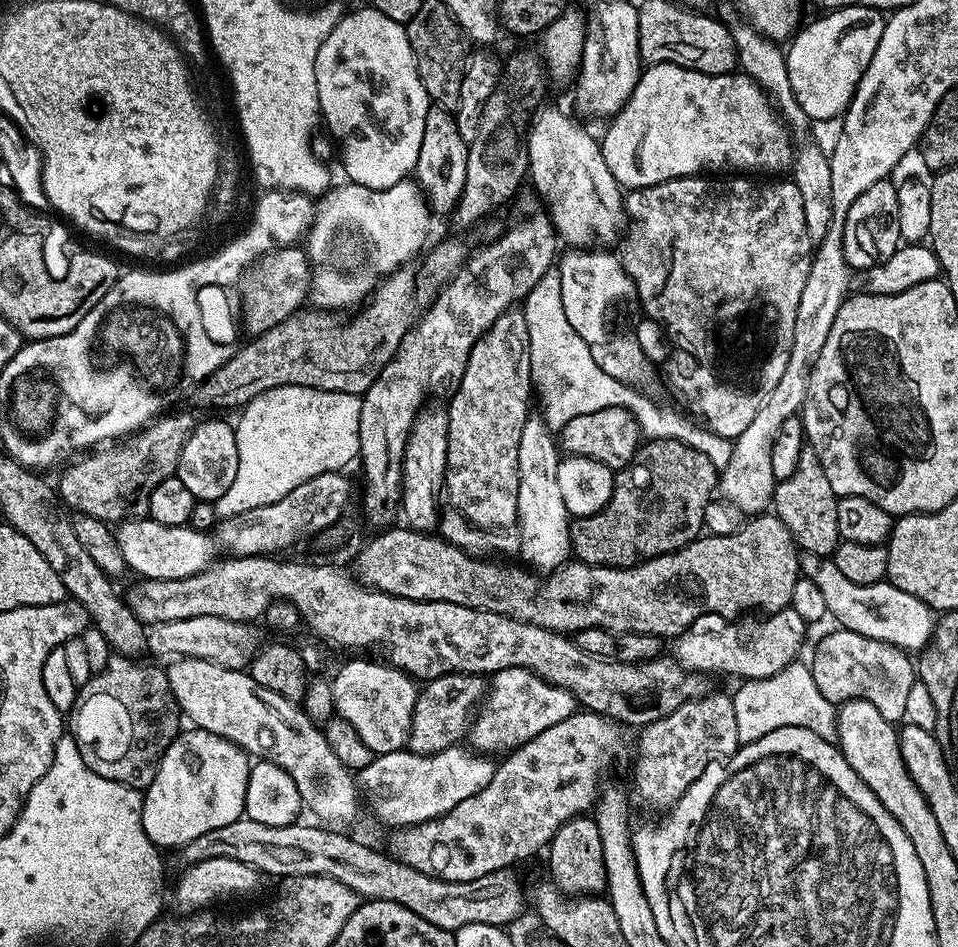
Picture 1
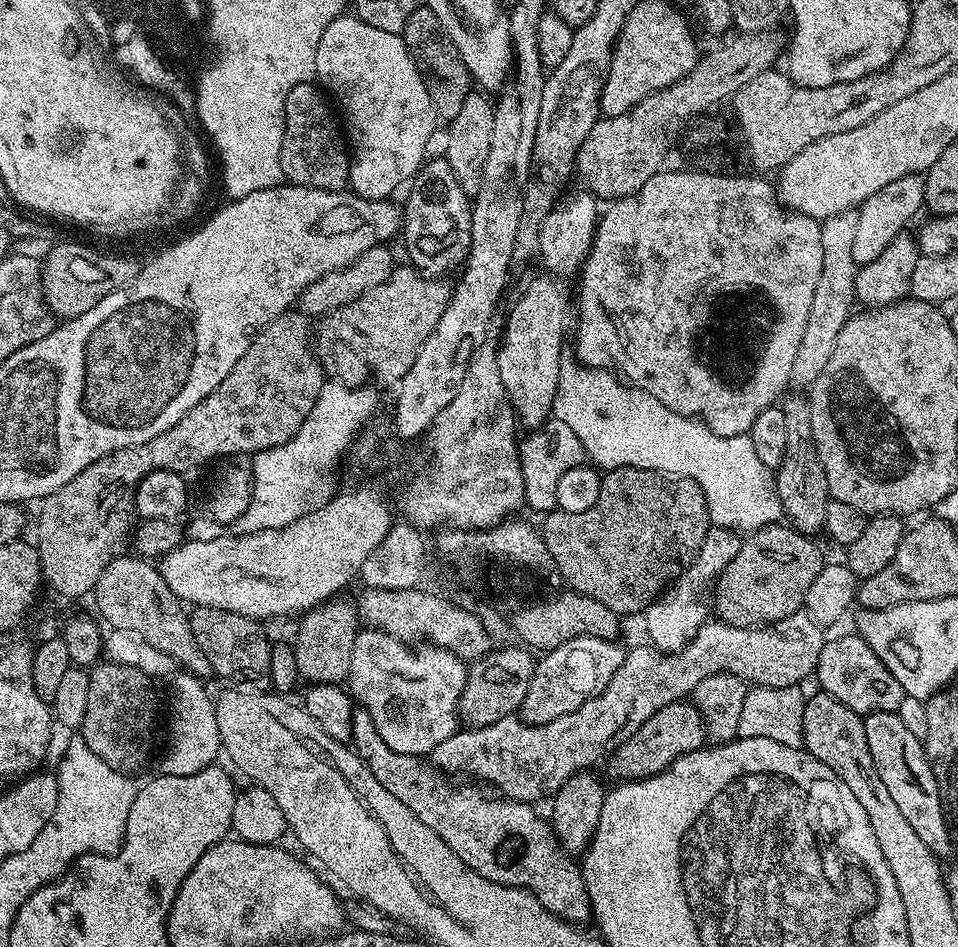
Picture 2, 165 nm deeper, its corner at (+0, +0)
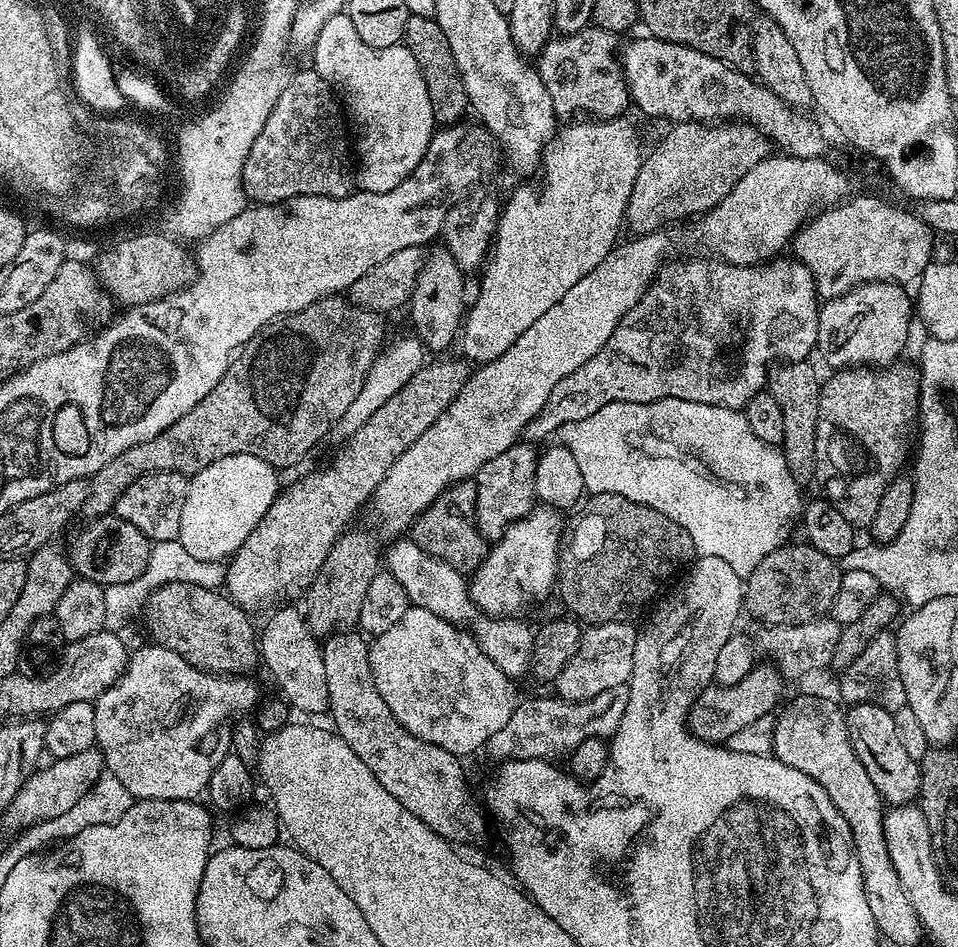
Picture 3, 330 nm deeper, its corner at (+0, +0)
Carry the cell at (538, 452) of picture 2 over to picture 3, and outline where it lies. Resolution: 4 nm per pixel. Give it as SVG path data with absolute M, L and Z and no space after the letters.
M517 442L510 450L502 450L498 458L490 458L475 474L477 486L477 504L475 524L484 535L485 541L495 542L500 539L502 530L509 524L518 522L523 516L529 516L534 507L534 474L536 473L537 449L531 443Z

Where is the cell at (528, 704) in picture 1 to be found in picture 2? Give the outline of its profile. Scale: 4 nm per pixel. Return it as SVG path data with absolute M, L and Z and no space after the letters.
M583 636L570 638L553 652L543 653L532 675L530 690L526 690L526 698L522 698L519 719L525 724L554 722L554 718L562 718L562 714L570 714L590 698L602 694L624 661L625 649L618 645L616 640Z

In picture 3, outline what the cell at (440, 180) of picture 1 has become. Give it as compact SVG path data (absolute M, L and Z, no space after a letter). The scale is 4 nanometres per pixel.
M436 246L427 253L424 261L424 269L418 274L418 282L412 291L412 299L410 301L410 309L412 308L412 328L414 335L421 340L425 349L432 354L444 354L448 347L457 343L458 337L462 331L462 325L466 315L466 300L464 304L464 280L466 274L458 266L458 262L454 262L454 258L447 248Z

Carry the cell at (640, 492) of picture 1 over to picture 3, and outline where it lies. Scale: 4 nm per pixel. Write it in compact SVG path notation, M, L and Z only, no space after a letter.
M618 494L589 495L587 500L583 505L584 513L577 518L573 528L571 525L567 529L566 539L560 549L558 596L560 592L561 602L573 612L569 613L581 625L591 626L624 620L647 600L655 601L656 591L676 571L679 573L685 566L691 565L697 550L690 534L686 534L686 530L682 530L678 522L666 518L666 514L650 506L630 502L630 498L622 498Z

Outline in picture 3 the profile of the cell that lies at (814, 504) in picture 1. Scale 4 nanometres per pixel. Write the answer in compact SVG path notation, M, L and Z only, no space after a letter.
M789 360L780 362L771 369L766 385L767 391L778 398L778 407L782 409L785 429L782 451L789 472L796 481L811 481L816 471L816 427L818 426L818 406L822 376L808 360Z

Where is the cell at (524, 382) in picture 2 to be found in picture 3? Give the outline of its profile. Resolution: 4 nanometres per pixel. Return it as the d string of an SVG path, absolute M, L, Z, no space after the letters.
M580 118L565 124L568 125L565 128L563 125L544 149L544 181L540 184L540 196L528 182L524 182L521 188L513 190L508 201L503 201L490 247L490 259L482 270L484 277L480 280L480 293L473 304L471 301L458 337L458 348L465 352L461 353L469 361L483 362L506 354L521 334L526 334L526 330L530 330L530 326L534 326L534 322L538 322L538 318L542 318L542 314L546 314L566 290L586 278L586 274L590 274L590 270L594 270L594 266L598 266L598 262L602 262L621 239L620 227L623 229L626 224L624 211L642 159L640 136L628 118Z

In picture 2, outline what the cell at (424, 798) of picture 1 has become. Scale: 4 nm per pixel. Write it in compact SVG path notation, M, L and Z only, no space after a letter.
M801 610L793 616L787 616L778 624L757 626L755 628L735 628L724 624L719 618L704 624L694 639L681 652L657 652L651 646L645 648L628 648L624 654L622 666L610 678L606 690L594 698L590 698L578 710L570 714L562 714L562 718L554 718L554 722L545 724L525 724L515 715L502 718L490 726L481 728L465 727L457 730L446 742L438 742L430 754L430 762L445 774L465 772L465 777L475 778L485 785L493 784L499 795L509 800L520 800L523 804L532 804L545 796L551 798L576 772L591 769L604 755L615 753L626 741L662 706L670 706L676 700L691 697L694 686L702 682L702 678L710 678L710 674L725 672L742 678L749 685L762 688L790 688L803 685L803 680L815 673L818 666L818 654L822 654L822 646L826 639L825 629L814 623L807 612Z

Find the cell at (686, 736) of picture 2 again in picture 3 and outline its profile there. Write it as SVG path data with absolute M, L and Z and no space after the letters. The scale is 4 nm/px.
M754 666L746 678L733 684L717 684L699 689L688 706L688 731L697 740L707 744L723 745L730 734L738 734L745 726L750 726L762 716L767 716L781 703L785 681L775 667Z

